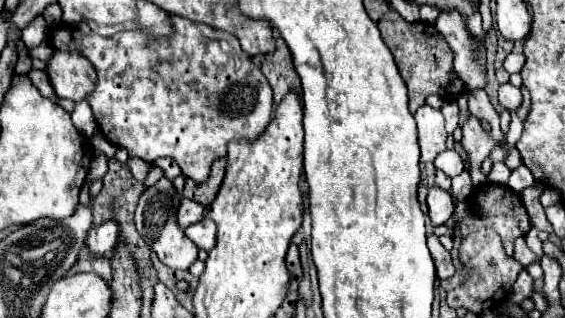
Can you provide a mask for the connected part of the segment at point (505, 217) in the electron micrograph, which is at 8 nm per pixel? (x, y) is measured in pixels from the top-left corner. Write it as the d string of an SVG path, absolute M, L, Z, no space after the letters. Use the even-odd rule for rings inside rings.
M481 184L479 188L475 188L475 194L473 194L473 198L471 198L471 204L473 204L473 200L475 200L475 206L477 206L477 208L483 208L485 216L483 216L483 218L479 218L479 216L471 216L469 220L461 222L459 228L455 230L455 236L453 236L453 240L455 240L455 248L451 250L451 252L453 252L453 262L455 262L455 266L457 266L457 260L459 260L457 252L459 252L461 240L463 240L469 232L473 232L473 222L481 222L481 226L497 230L497 232L501 234L501 238L503 238L505 252L507 252L509 256L513 254L513 242L515 242L515 238L517 238L517 236L525 236L525 234L531 230L531 222L529 222L529 216L527 216L527 212L525 212L523 202L521 202L519 194L513 192L509 186Z

